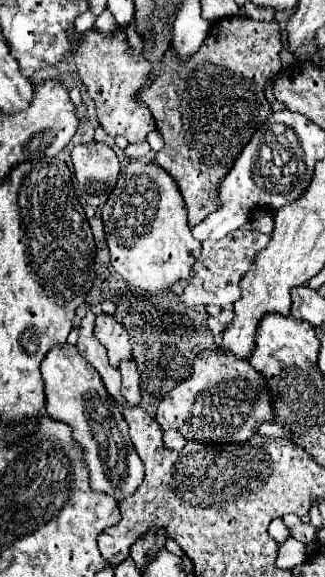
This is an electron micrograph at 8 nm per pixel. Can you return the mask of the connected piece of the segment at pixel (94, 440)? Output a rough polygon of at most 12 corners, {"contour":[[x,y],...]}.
{"contour":[[70,343],[40,369],[46,413],[84,447],[92,489],[142,483],[118,403]]}

